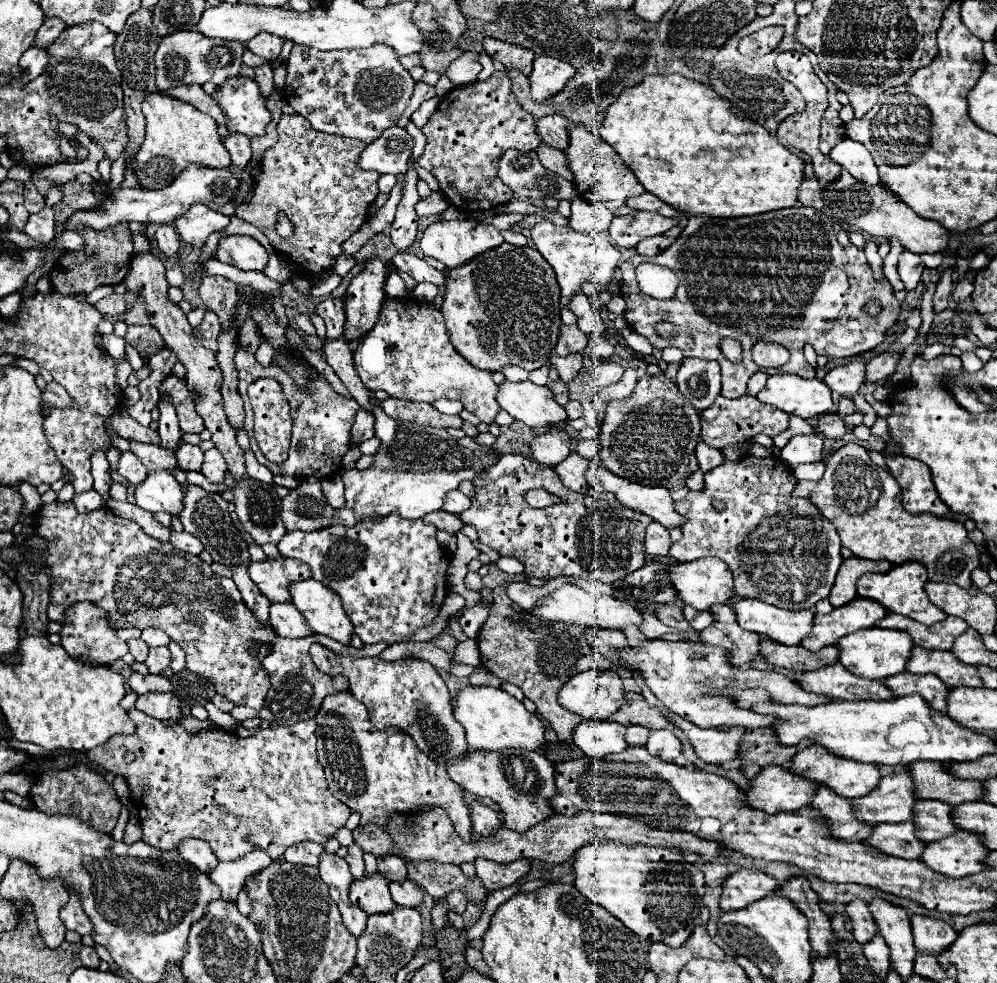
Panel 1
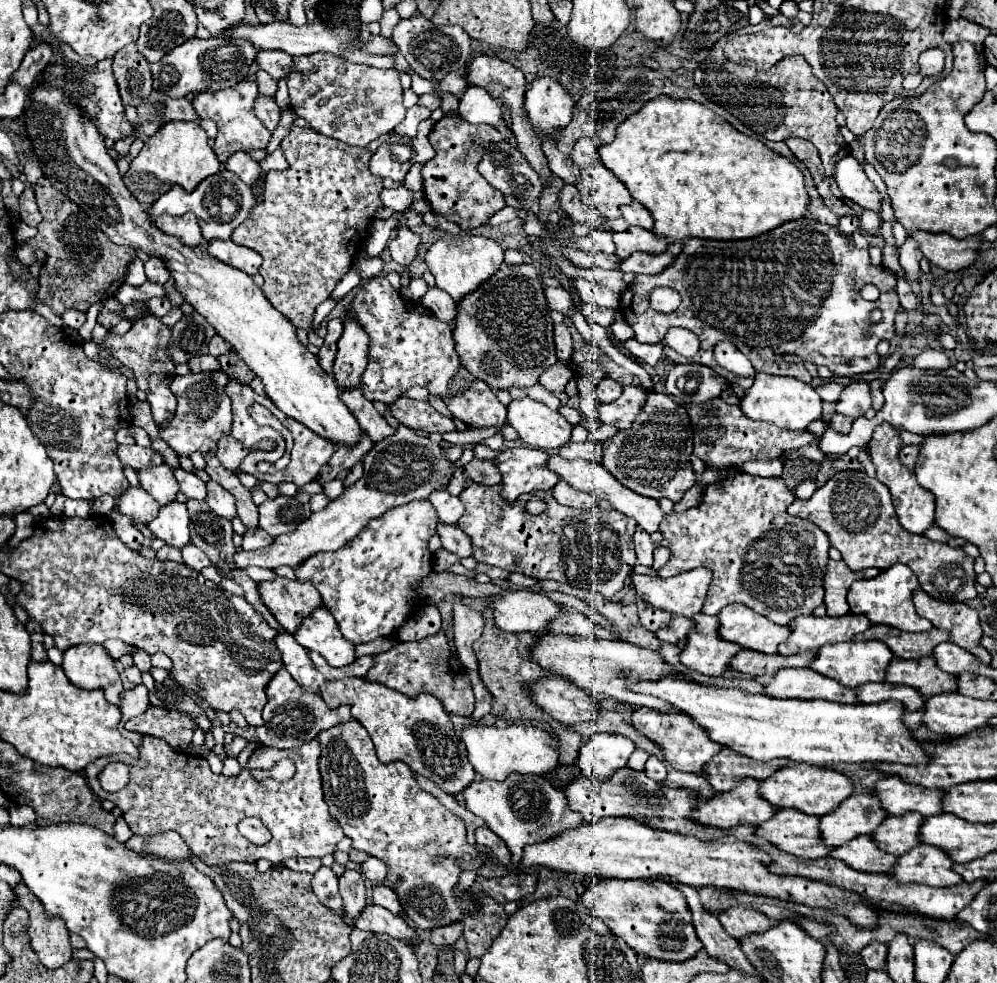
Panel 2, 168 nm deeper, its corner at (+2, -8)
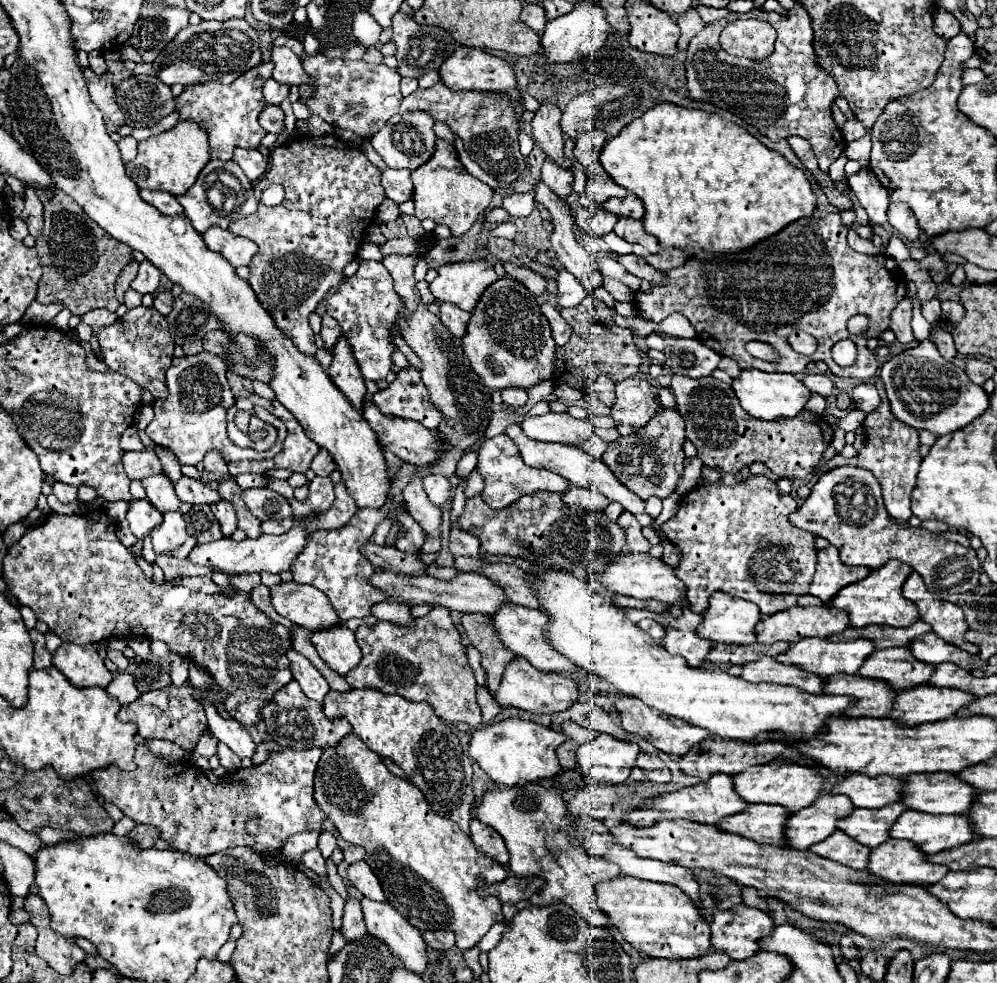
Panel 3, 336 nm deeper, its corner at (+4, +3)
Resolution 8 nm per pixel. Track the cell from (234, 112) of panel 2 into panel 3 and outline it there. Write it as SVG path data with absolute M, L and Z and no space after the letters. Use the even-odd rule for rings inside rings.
M260 63L256 69L250 69L248 73L242 73L234 83L222 85L216 81L198 83L192 87L184 87L184 91L176 97L176 111L180 113L180 121L188 119L198 123L208 133L208 145L210 145L210 159L228 161L232 159L232 151L236 147L242 149L258 149L260 141L264 139L264 129L260 129L258 117L262 109L266 107L262 85L266 79L272 77L274 63Z

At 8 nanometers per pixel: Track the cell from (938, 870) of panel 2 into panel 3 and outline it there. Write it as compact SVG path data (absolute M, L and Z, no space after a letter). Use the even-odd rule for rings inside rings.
M888 839L884 845L878 845L870 851L868 871L884 877L884 881L922 887L934 885L944 877L944 873L948 873L944 865L928 863L916 845L896 839Z

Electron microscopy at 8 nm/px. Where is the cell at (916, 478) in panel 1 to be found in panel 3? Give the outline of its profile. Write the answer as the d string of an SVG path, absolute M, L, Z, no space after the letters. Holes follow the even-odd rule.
M876 377L874 387L878 389L882 403L880 407L870 413L864 421L864 431L866 431L866 445L860 449L858 457L856 457L856 465L860 469L868 469L870 473L874 473L874 477L878 479L880 487L882 487L882 497L884 497L884 505L890 513L892 519L896 521L908 521L912 517L910 511L910 495L916 483L916 475L920 469L920 439L918 439L918 431L904 425L902 421L898 421L892 411L890 411L890 403L884 391L884 383L880 377Z

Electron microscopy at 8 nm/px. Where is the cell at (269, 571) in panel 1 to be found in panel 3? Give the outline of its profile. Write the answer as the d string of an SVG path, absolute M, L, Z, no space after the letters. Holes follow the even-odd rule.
M294 581L280 583L270 589L274 609L292 623L304 625L312 631L324 631L340 623L328 597L310 585L298 585Z

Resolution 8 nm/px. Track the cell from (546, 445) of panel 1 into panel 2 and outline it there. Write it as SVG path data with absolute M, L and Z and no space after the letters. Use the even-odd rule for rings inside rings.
M512 448L496 456L496 464L502 472L504 492L508 502L514 502L520 494L536 490L552 490L560 480L556 472L548 468L550 454L538 448Z

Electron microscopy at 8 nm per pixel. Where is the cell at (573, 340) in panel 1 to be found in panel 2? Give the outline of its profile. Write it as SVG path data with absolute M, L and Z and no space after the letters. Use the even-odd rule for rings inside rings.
M564 324L554 326L554 342L556 342L556 356L560 362L568 362L572 358L572 334Z

